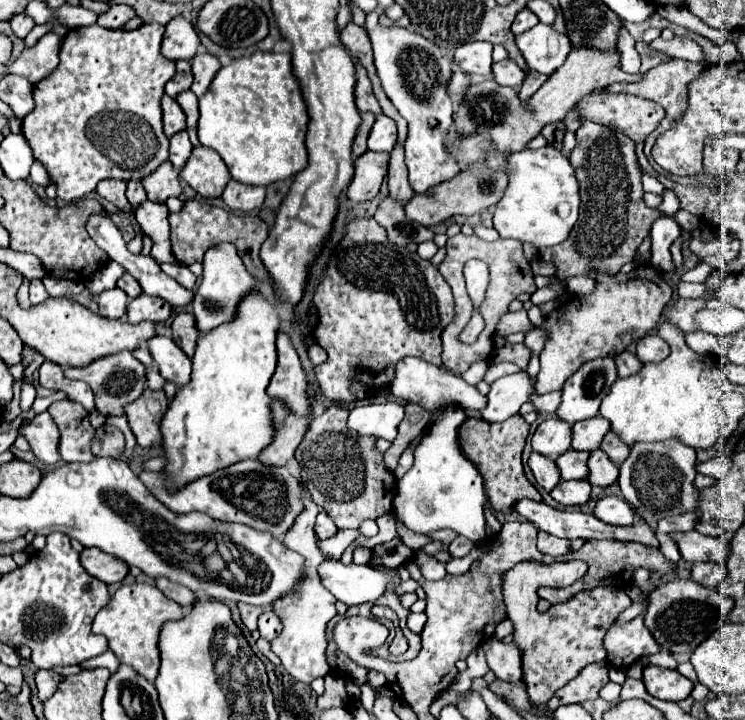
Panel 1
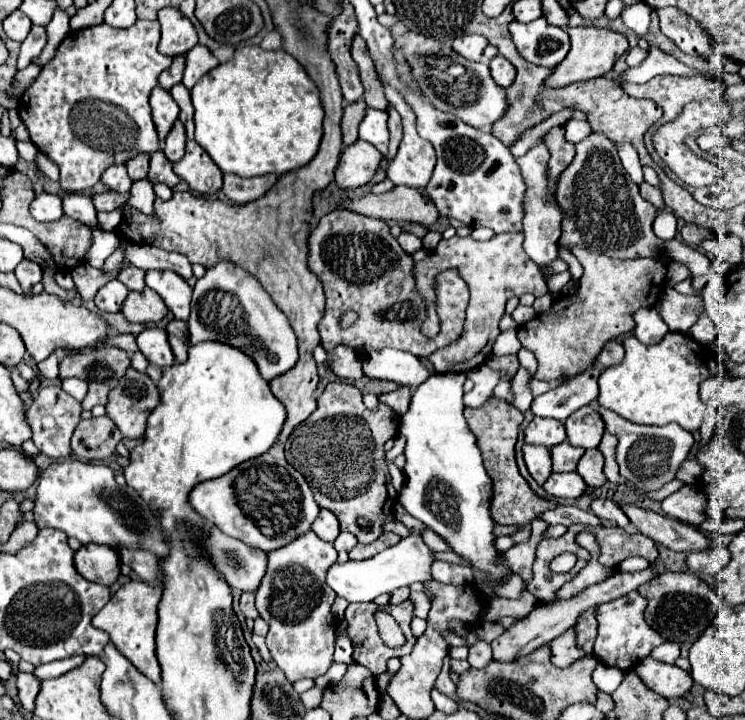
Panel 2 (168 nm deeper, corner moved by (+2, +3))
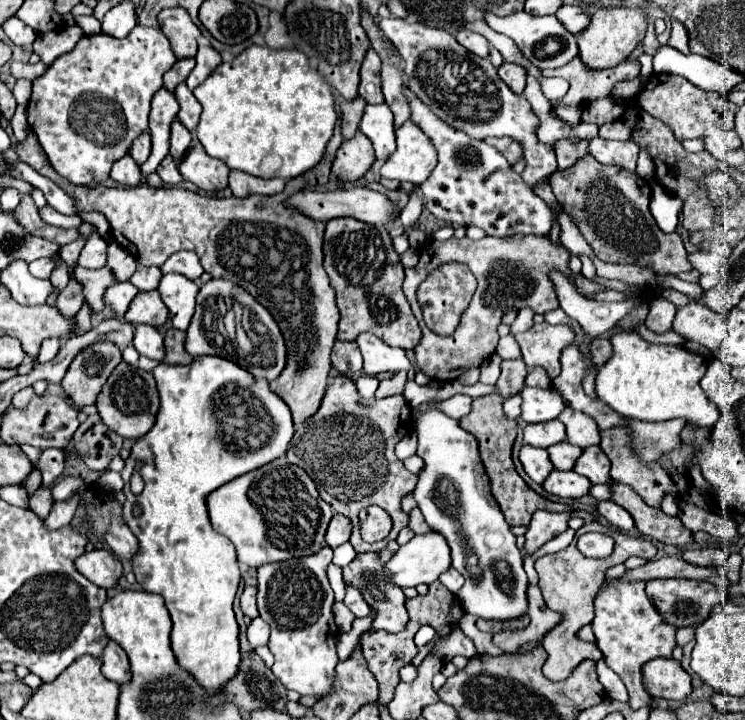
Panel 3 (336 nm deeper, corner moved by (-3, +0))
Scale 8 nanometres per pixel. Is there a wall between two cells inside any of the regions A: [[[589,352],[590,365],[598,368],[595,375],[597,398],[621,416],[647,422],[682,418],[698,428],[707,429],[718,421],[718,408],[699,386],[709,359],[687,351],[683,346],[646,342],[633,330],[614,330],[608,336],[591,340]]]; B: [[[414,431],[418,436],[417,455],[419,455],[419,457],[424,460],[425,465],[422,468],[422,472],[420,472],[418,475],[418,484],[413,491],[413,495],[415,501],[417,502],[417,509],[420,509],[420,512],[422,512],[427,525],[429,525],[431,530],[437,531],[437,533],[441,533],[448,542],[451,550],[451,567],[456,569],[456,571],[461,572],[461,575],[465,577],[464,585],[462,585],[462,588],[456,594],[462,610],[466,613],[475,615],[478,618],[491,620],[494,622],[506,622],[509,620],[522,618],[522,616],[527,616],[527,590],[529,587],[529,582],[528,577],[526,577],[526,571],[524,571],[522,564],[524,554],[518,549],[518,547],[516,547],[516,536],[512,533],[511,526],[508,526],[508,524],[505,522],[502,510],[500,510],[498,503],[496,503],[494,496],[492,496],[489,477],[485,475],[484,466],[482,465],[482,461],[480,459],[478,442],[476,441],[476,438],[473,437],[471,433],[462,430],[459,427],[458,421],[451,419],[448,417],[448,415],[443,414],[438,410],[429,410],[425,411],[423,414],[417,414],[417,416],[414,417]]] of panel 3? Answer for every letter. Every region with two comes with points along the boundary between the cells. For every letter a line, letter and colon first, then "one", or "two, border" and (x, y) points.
A: two, border (608, 336), (611, 347), (610, 356), (599, 368)
B: one

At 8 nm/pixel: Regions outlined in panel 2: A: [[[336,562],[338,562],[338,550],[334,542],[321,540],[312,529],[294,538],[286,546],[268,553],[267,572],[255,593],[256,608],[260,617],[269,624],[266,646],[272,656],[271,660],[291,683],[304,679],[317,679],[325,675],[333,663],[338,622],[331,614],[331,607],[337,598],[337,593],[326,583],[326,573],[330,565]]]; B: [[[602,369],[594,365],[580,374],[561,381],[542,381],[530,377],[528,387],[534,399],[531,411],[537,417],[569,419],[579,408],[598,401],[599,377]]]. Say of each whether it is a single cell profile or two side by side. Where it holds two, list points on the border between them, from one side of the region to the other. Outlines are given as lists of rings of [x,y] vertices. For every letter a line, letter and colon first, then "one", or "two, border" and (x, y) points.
A: one
B: two, border (561, 382), (547, 391), (534, 398)

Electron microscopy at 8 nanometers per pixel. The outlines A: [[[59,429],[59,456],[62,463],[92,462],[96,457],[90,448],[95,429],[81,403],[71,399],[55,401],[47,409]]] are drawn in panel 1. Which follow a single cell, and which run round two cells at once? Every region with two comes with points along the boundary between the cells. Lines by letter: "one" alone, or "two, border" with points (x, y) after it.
A: one

